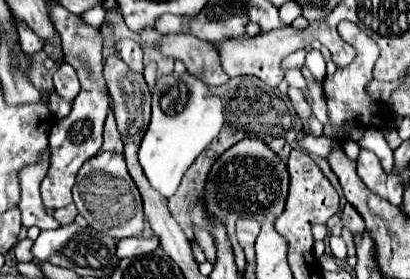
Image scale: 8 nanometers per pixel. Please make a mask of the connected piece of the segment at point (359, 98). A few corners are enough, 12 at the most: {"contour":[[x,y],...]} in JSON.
{"contour":[[355,23],[339,35],[357,49],[351,67],[323,81],[329,119],[383,127],[389,109],[367,83],[379,47]]}

